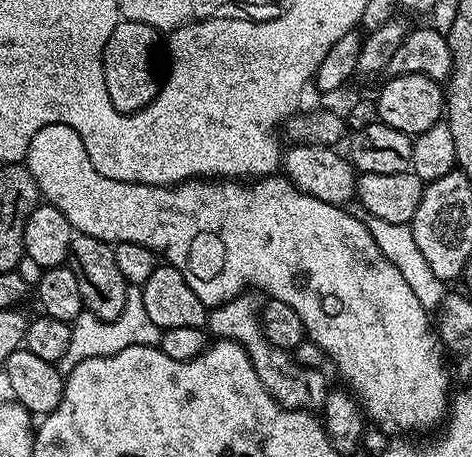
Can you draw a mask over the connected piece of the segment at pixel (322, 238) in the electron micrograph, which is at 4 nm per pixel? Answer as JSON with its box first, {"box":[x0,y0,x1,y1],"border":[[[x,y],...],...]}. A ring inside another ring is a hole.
{"box":[26,124,450,434],"border":[[[65,124],[42,126],[42,130],[38,130],[38,134],[34,134],[34,138],[30,138],[26,163],[30,174],[38,182],[41,197],[47,203],[53,204],[58,210],[62,210],[62,214],[66,214],[66,218],[72,223],[73,229],[79,235],[98,238],[113,246],[129,240],[130,242],[138,242],[138,246],[146,246],[150,251],[162,254],[162,256],[164,252],[163,259],[169,264],[174,264],[178,271],[183,272],[184,276],[192,281],[190,290],[194,290],[194,294],[198,294],[198,298],[208,302],[215,301],[217,298],[239,296],[247,289],[244,288],[247,284],[252,288],[261,288],[265,292],[263,294],[265,297],[286,302],[286,306],[290,306],[290,310],[294,310],[294,314],[298,314],[298,318],[302,318],[302,326],[307,339],[313,340],[332,359],[337,374],[348,383],[345,384],[347,391],[356,397],[365,417],[371,423],[373,420],[374,423],[380,424],[382,431],[400,432],[396,434],[424,432],[427,428],[434,427],[436,423],[439,425],[447,417],[450,407],[450,391],[448,392],[448,372],[444,369],[446,349],[440,343],[437,329],[430,319],[429,309],[424,308],[422,302],[418,302],[418,294],[414,294],[414,290],[410,290],[410,285],[407,284],[406,278],[402,278],[398,266],[391,264],[382,254],[382,250],[378,250],[378,242],[374,242],[367,223],[363,219],[359,220],[358,217],[351,216],[347,212],[349,210],[347,207],[322,202],[318,198],[307,196],[305,192],[294,187],[292,181],[283,174],[261,176],[251,182],[241,182],[236,178],[221,180],[197,178],[185,180],[183,184],[175,186],[118,182],[114,178],[106,178],[102,174],[98,174],[98,170],[94,170],[94,166],[90,162],[90,154],[86,154],[86,146],[82,146],[82,138],[78,138],[74,129]]]}

